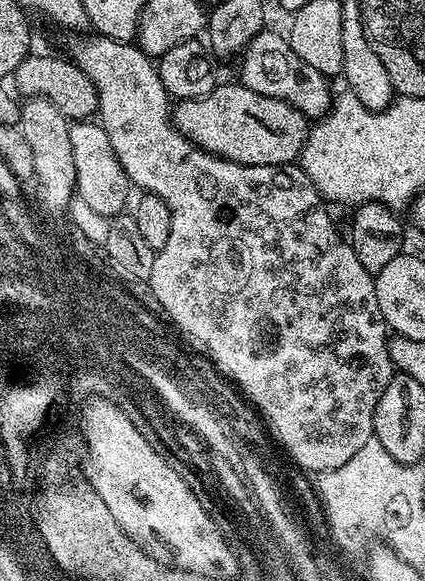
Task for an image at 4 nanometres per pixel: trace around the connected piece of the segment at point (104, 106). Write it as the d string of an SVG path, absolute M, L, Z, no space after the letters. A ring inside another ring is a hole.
M96 32L90 35L90 38L83 38L74 44L71 58L87 74L91 84L95 84L99 125L107 132L107 140L111 140L111 148L115 148L115 156L119 156L119 164L123 164L130 183L136 189L138 186L138 191L159 196L163 204L171 208L171 236L167 236L164 248L154 253L151 276L147 283L148 289L153 289L154 300L165 309L166 316L173 318L174 324L189 337L188 345L206 356L222 377L235 384L237 390L248 399L263 419L272 441L284 451L288 461L313 476L343 468L343 464L347 464L347 460L351 460L351 456L355 456L355 452L359 452L359 448L363 448L367 440L374 438L375 404L379 404L383 388L387 388L395 373L389 355L391 334L383 320L383 312L379 312L379 300L375 300L374 275L369 274L363 264L359 264L359 256L355 256L352 245L337 235L337 226L329 215L330 207L315 184L311 184L311 180L303 173L300 165L248 166L221 158L218 154L196 146L173 125L171 99L163 88L163 80L157 75L154 59L133 42L120 42Z

